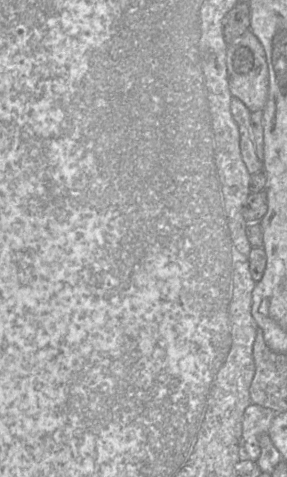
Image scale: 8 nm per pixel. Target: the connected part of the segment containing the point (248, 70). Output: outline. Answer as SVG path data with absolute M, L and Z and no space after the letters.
M250 30L229 43L227 71L232 98L239 99L251 112L263 110L269 70L263 46Z

